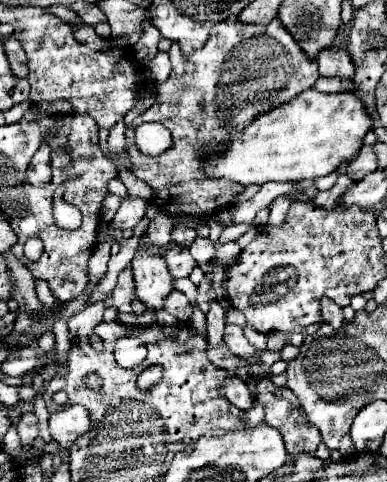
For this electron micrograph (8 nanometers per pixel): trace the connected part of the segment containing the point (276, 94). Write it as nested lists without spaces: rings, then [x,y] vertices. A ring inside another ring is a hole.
[[[278,19],[270,25],[222,21],[214,25],[202,49],[184,53],[180,45],[172,43],[168,55],[172,61],[168,81],[158,85],[154,105],[128,125],[126,151],[130,169],[138,179],[150,185],[152,203],[160,211],[168,215],[208,219],[232,207],[234,197],[244,191],[244,185],[232,183],[232,199],[182,199],[182,195],[172,199],[172,187],[188,181],[206,181],[208,177],[204,177],[204,161],[200,161],[200,153],[204,153],[204,157],[208,157],[208,153],[220,153],[224,141],[228,141],[228,125],[232,125],[232,129],[242,129],[252,117],[274,109],[274,105],[284,105],[284,101],[292,101],[292,97],[312,89],[320,77],[318,63],[308,59]],[[144,121],[162,123],[174,135],[174,145],[158,157],[140,155],[134,145],[134,127]]]

